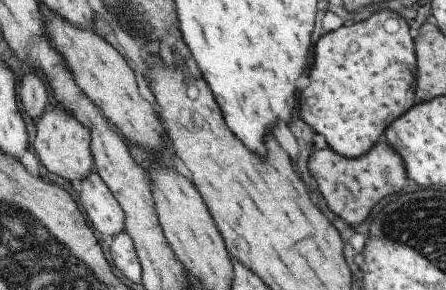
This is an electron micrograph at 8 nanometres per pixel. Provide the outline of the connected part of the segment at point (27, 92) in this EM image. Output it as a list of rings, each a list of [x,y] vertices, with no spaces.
[[[32,71],[28,75],[24,75],[20,79],[18,97],[22,100],[26,114],[33,120],[37,120],[49,107],[46,83],[43,76]]]

